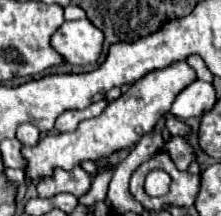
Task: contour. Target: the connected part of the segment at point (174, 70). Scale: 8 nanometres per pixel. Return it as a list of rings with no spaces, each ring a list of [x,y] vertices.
[[[186,60],[174,62],[168,68],[146,74],[142,80],[138,80],[134,86],[130,86],[118,100],[110,102],[108,108],[100,116],[84,120],[82,124],[78,124],[78,128],[74,132],[48,134],[34,148],[24,148],[22,154],[28,160],[26,176],[32,180],[40,180],[42,176],[50,176],[50,172],[54,168],[72,170],[74,166],[78,166],[84,160],[106,158],[120,148],[134,146],[144,134],[154,130],[156,122],[162,120],[162,116],[170,110],[174,98],[194,80],[196,80],[196,72],[194,72],[194,68],[190,68],[186,64]]]

